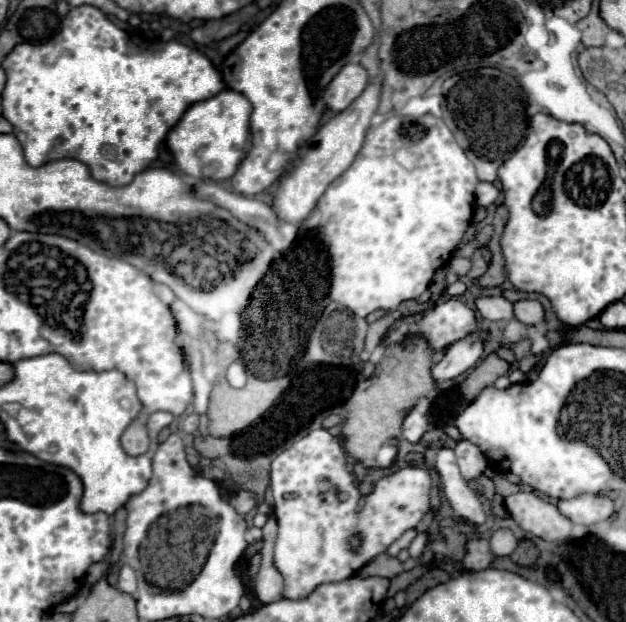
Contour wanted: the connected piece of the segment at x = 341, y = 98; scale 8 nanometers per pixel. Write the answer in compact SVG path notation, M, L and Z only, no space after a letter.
M346 64L326 88L326 104L334 112L346 110L366 88L368 72L360 64Z

